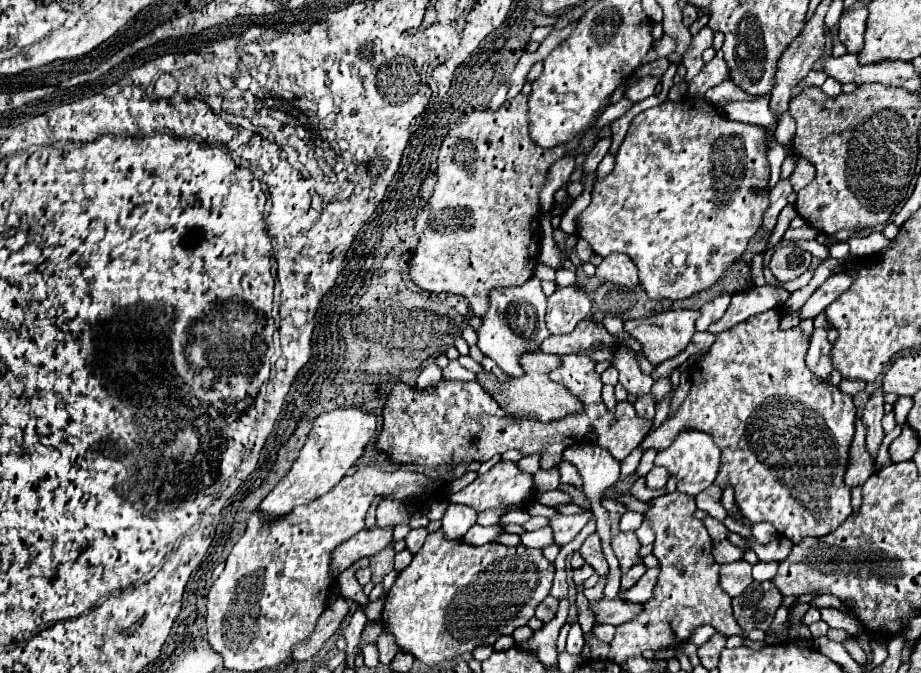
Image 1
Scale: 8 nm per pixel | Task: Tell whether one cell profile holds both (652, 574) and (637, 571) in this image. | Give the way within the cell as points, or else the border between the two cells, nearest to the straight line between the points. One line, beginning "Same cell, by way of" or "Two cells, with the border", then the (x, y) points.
Two cells, with the border (620, 592), (628, 591), (629, 588), (634, 587), (647, 569)

